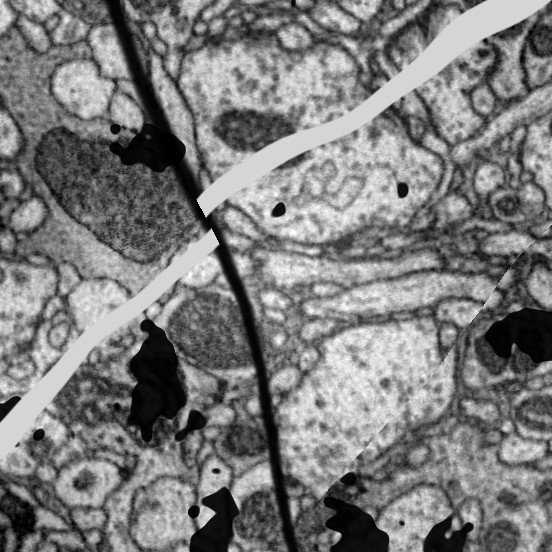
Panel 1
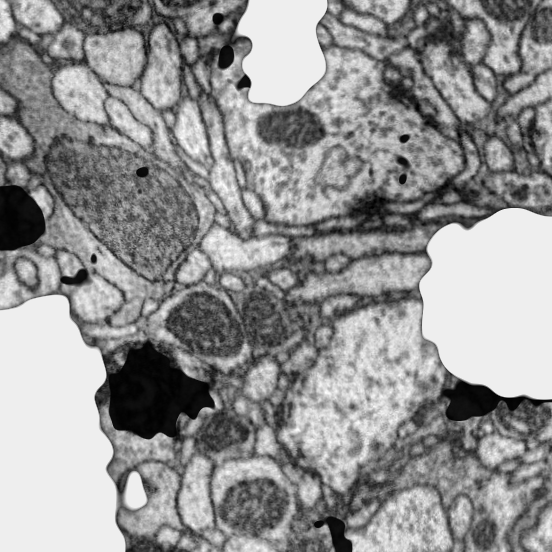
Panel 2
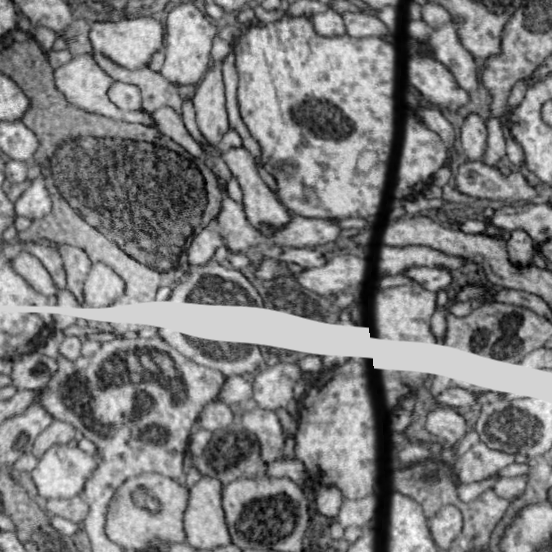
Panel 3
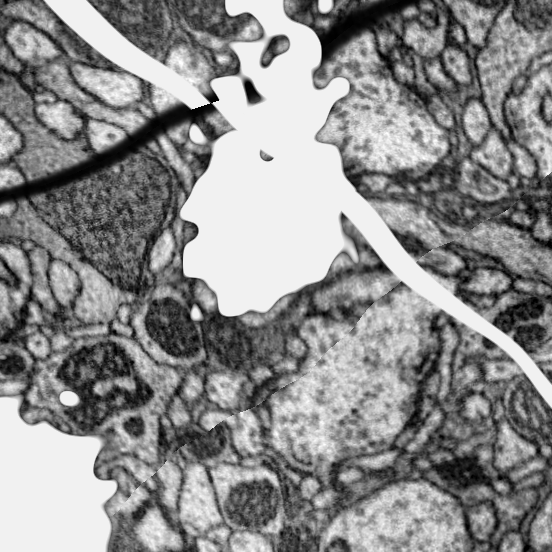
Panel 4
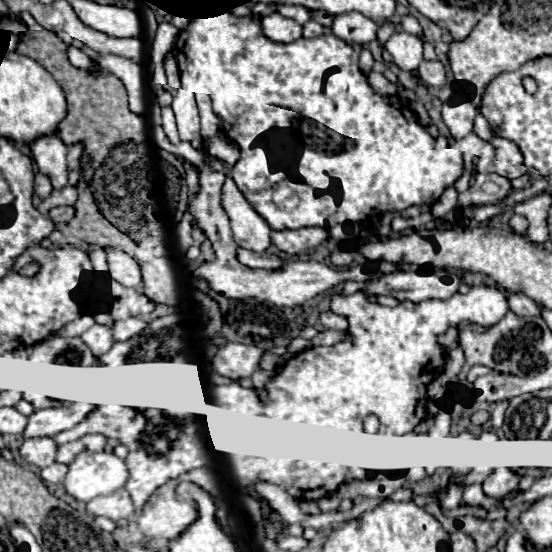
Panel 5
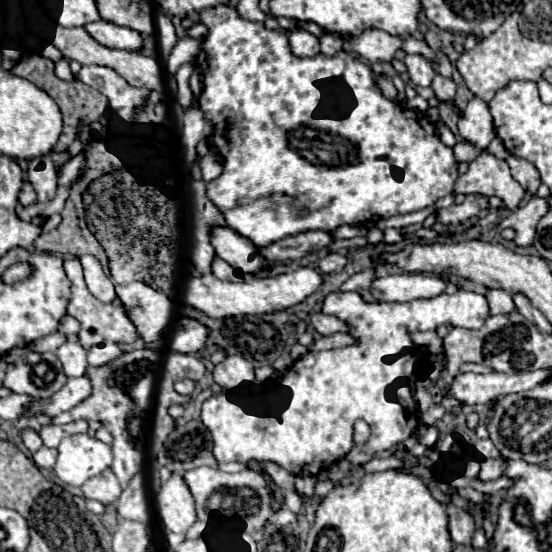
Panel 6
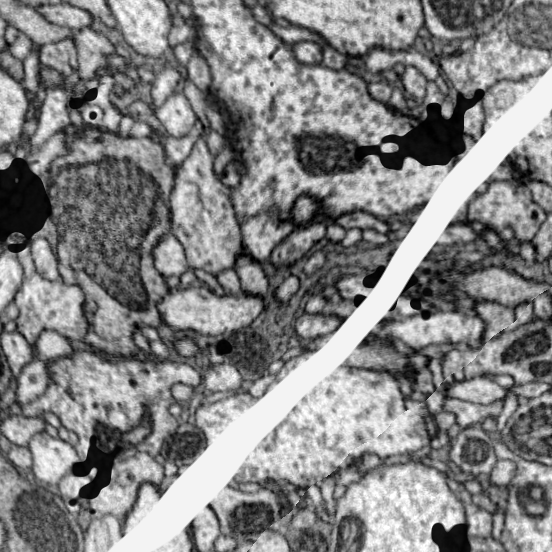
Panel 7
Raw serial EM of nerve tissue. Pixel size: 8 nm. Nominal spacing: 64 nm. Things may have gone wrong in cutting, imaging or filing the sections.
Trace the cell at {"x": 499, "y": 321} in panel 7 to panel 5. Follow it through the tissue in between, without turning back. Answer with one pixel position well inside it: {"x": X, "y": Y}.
{"x": 520, "y": 306}

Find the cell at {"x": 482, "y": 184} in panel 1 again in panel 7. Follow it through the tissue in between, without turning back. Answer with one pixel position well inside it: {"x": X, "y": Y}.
{"x": 468, "y": 122}

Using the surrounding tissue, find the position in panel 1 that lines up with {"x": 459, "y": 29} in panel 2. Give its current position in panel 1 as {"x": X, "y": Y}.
{"x": 435, "y": 25}

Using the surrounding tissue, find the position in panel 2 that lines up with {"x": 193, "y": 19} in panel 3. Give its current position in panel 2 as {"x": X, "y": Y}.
{"x": 167, "y": 34}

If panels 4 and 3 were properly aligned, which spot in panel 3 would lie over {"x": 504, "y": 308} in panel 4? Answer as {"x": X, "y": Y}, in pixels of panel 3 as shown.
{"x": 484, "y": 319}

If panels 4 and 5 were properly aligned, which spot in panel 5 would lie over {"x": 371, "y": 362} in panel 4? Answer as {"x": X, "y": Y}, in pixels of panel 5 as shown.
{"x": 386, "y": 357}

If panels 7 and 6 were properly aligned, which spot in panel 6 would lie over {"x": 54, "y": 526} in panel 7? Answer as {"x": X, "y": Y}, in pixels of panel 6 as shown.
{"x": 72, "y": 523}

